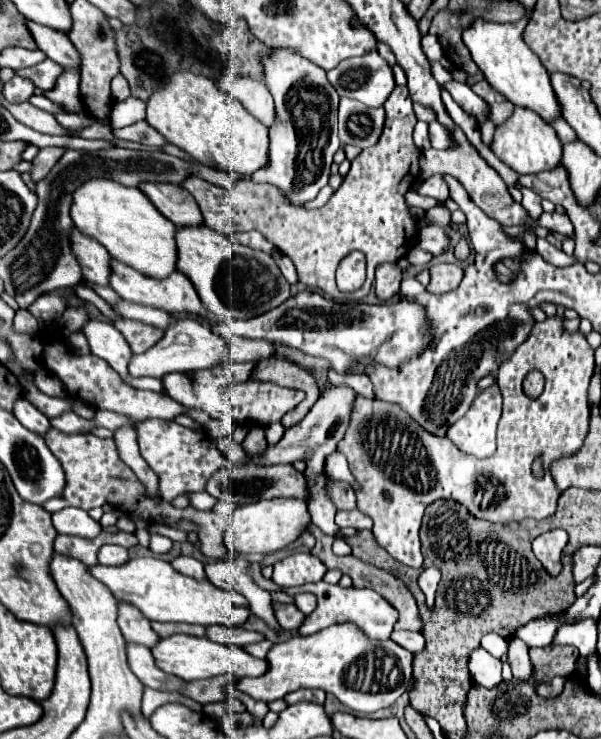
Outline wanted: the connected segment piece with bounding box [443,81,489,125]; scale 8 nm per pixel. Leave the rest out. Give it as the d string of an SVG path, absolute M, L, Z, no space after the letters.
M449 81L443 85L451 97L455 99L455 103L465 111L469 113L471 117L475 117L475 121L479 125L483 125L485 121L489 121L489 109L487 109L487 103L477 97L477 93L473 93L473 89L465 83L457 83L457 81Z

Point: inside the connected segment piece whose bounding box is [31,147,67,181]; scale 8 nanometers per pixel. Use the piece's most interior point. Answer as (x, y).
(47, 157)

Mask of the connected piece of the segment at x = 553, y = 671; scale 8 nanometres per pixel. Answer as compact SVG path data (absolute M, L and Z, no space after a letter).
M553 645L553 649L551 647L529 649L529 655L537 669L537 679L549 681L553 675L567 677L575 665L575 659L579 657L579 651L573 645Z

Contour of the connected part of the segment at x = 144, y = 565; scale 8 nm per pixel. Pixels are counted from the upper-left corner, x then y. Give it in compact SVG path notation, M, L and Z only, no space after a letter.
M155 557L129 559L117 567L97 563L89 567L89 573L101 581L117 601L135 605L149 621L185 621L199 625L221 623L227 627L241 627L251 615L249 608L235 607L229 601L227 591L211 585L209 581L195 581L193 577L185 577L177 573L167 561Z

